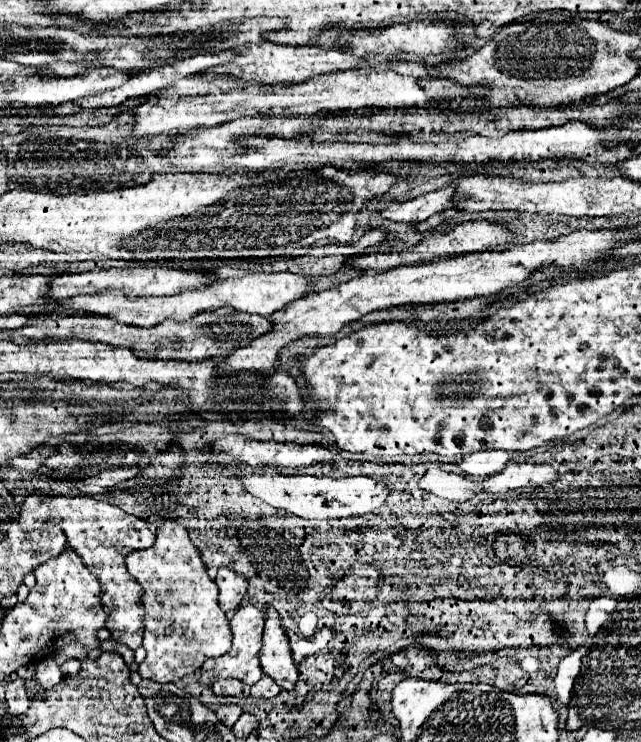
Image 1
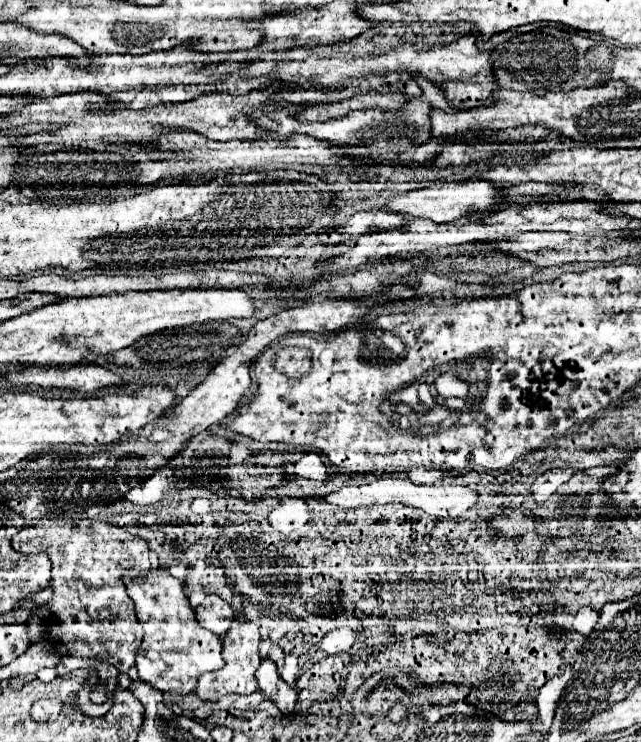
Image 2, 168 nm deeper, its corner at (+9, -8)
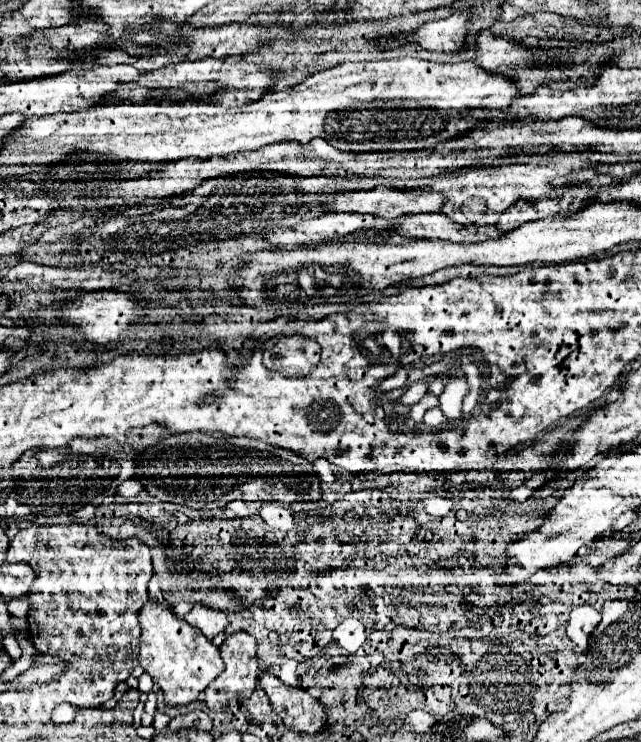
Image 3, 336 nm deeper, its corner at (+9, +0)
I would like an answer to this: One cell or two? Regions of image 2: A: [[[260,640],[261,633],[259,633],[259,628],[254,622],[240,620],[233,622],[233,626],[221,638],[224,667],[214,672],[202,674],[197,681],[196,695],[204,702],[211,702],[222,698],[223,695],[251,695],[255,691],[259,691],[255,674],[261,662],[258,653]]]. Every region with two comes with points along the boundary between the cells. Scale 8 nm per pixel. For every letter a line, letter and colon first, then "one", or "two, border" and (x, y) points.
A: one

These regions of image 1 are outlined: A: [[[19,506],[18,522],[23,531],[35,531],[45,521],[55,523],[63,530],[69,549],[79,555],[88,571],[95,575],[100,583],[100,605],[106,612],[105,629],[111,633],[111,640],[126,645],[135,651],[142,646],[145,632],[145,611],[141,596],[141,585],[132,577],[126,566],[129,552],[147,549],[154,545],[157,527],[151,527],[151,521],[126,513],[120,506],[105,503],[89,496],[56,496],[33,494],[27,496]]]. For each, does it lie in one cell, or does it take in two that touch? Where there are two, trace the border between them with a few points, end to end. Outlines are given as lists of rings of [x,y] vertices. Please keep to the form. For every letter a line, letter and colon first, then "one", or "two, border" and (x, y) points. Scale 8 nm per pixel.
A: one

